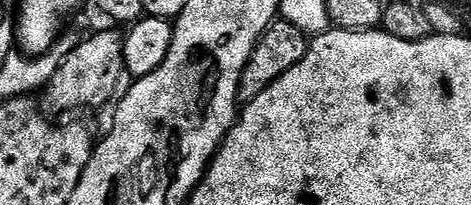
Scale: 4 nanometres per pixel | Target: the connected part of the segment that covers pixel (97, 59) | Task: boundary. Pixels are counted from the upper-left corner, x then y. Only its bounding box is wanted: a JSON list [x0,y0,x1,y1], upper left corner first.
[43,32,125,112]

